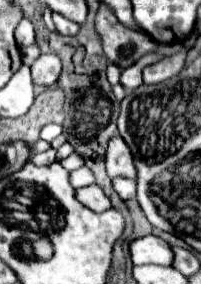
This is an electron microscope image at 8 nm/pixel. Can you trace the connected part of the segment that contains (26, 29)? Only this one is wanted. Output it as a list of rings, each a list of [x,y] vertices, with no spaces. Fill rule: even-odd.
[[[22,18],[16,26],[16,42],[20,48],[28,48],[36,42],[36,34],[34,34],[34,24],[28,18]]]

